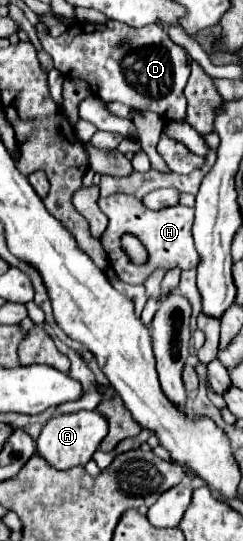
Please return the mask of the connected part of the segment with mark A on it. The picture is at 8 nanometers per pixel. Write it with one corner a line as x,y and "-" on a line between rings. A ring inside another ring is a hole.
82,410
82,412
72,412
72,414
58,414
44,424
44,428
36,440
36,446
38,446
38,454
44,460
48,460
54,468
66,470
72,466
84,466
92,458
92,454
96,452
98,444
104,440
106,434
108,434
108,422
96,410
94,412

